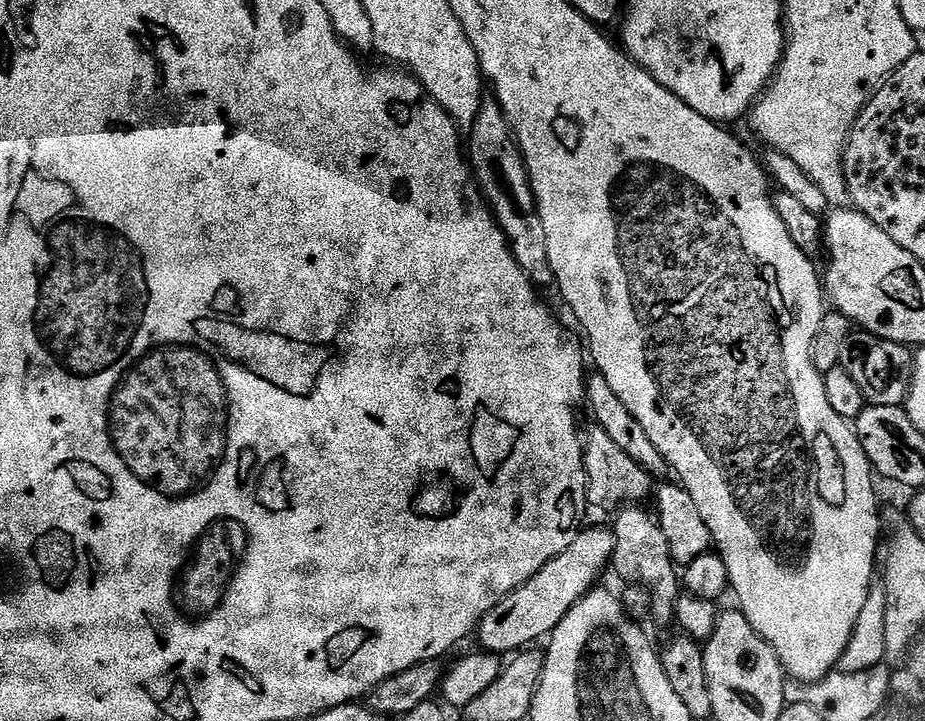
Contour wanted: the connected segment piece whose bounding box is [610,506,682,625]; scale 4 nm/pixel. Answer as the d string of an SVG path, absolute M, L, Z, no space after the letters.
M624 506L615 513L616 521L610 524L614 538L614 554L610 565L629 585L644 588L652 599L651 619L671 625L676 619L676 597L681 595L682 584L666 538L651 511L643 512L640 506Z

